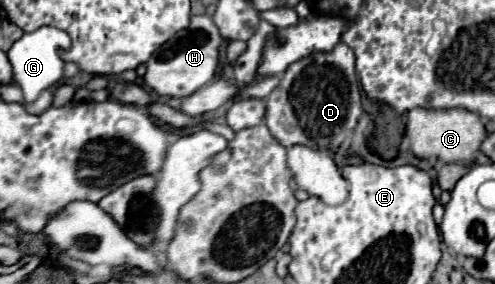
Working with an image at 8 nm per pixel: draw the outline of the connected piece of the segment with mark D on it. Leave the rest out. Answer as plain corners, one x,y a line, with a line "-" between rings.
340,42
332,52
310,54
288,66
280,84
266,98
264,124
272,138
276,138
284,148
300,144
318,150
336,150
362,116
360,100
362,94
354,72
354,52

